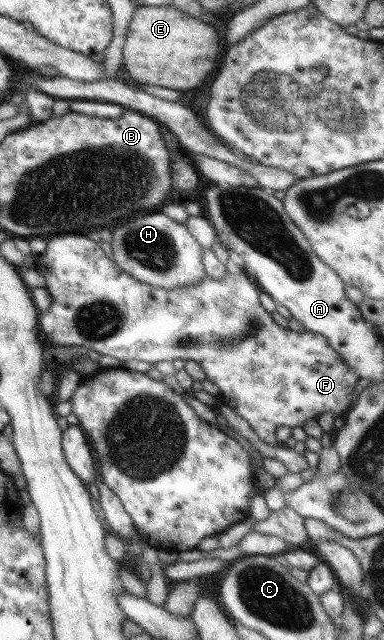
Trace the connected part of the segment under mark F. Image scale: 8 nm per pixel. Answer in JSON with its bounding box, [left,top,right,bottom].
[33,234,359,448]

